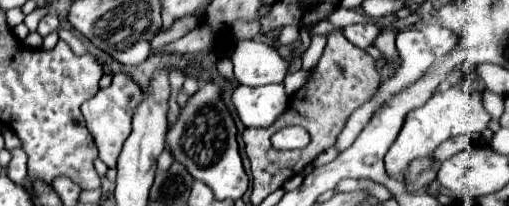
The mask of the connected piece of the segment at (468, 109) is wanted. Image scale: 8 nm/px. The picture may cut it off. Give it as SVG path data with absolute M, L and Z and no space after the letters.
M451 86L451 88L445 88L443 92L437 92L423 106L411 110L407 114L397 140L393 142L393 146L389 148L389 152L385 156L387 174L391 178L393 176L399 178L399 174L403 174L403 170L409 166L409 162L413 158L429 156L447 138L453 138L459 134L483 132L487 128L489 120L491 120L491 116L485 112L485 106L483 106L483 90L475 90L475 92L465 94L457 86Z

